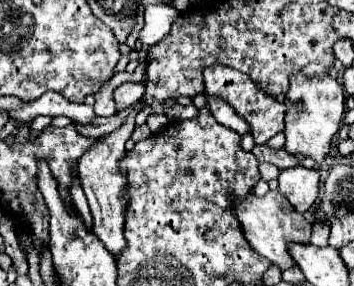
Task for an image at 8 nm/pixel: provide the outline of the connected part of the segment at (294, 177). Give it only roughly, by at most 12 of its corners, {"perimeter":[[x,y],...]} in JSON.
{"perimeter":[[281,170],[279,192],[297,212],[319,198],[319,172]]}

